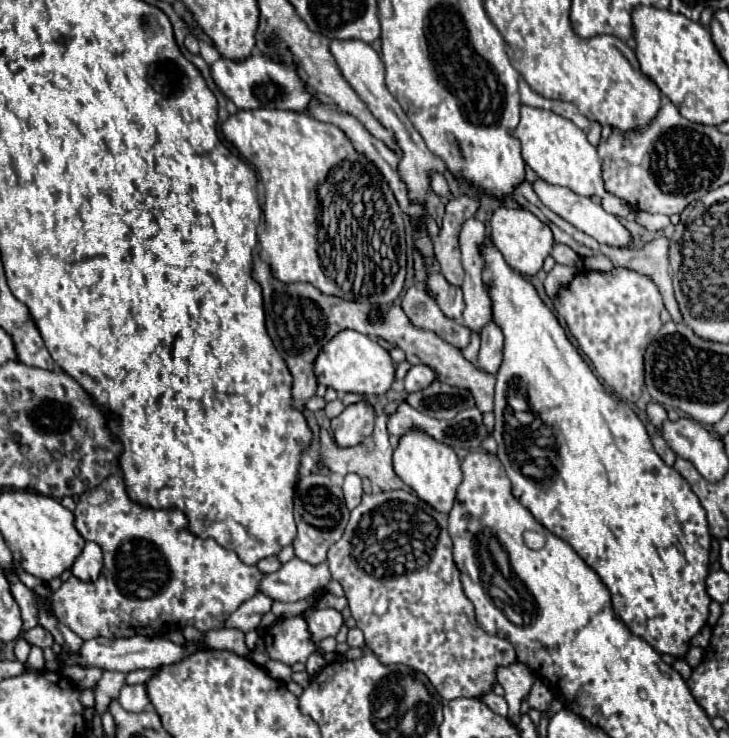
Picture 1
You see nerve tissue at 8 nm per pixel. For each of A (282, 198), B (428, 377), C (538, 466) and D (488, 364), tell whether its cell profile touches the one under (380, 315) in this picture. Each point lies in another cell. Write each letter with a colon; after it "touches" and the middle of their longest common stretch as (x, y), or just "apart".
A: touches (317, 287)
B: touches (428, 366)
C: touches (494, 393)
D: touches (483, 370)

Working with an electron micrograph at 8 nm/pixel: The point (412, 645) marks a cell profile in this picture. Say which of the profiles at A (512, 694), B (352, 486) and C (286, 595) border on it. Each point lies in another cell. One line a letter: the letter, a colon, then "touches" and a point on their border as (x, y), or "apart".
A: touches (502, 667)
B: touches (359, 504)
C: touches (328, 570)

